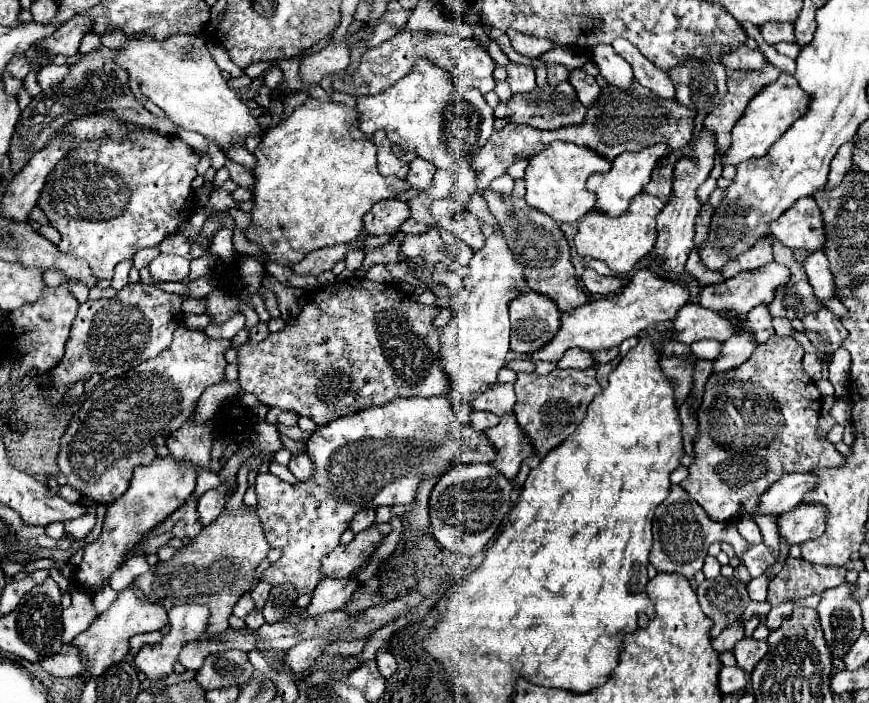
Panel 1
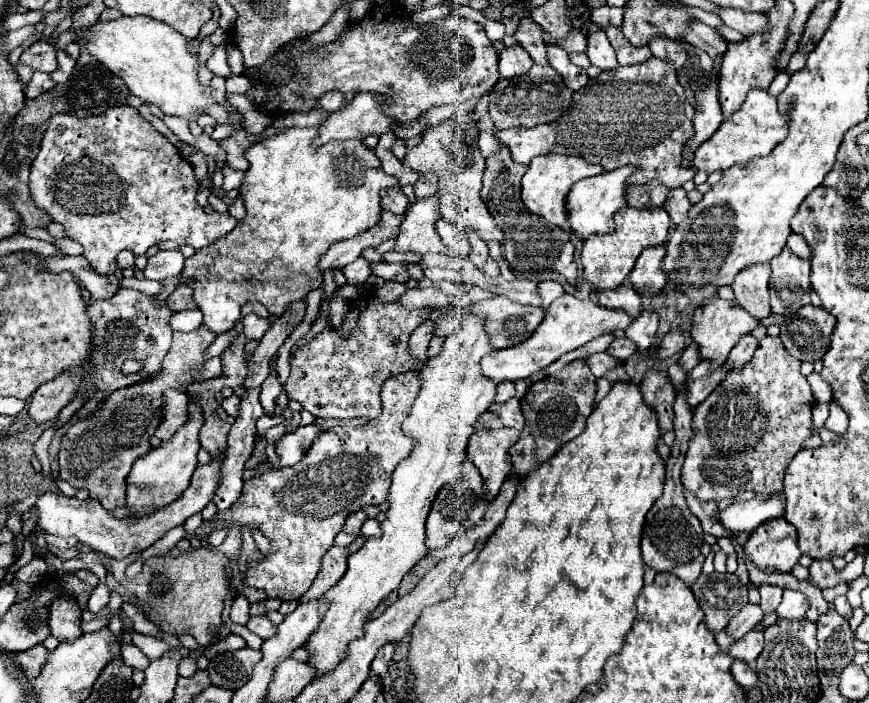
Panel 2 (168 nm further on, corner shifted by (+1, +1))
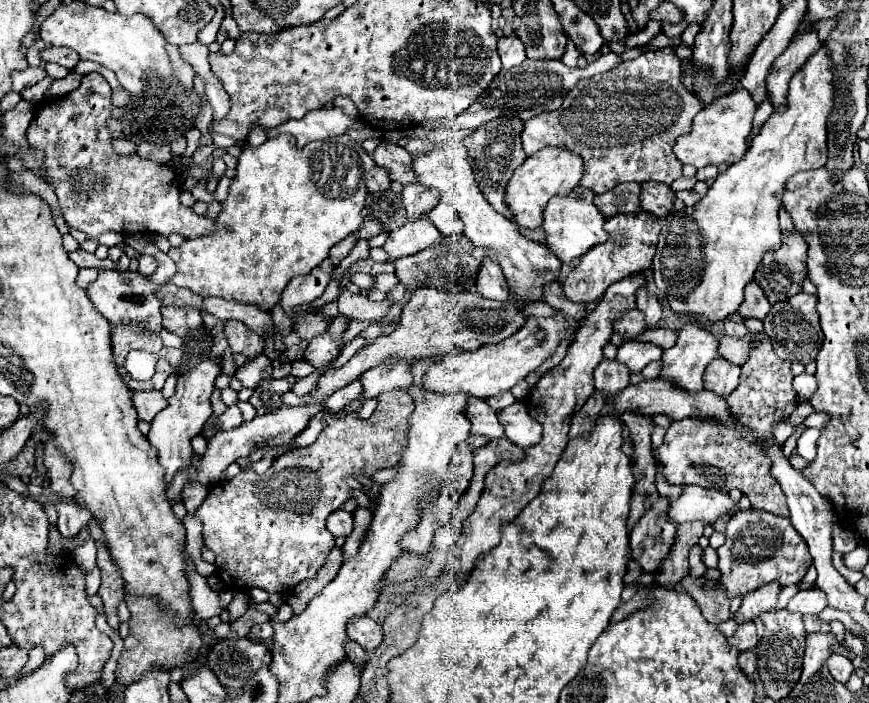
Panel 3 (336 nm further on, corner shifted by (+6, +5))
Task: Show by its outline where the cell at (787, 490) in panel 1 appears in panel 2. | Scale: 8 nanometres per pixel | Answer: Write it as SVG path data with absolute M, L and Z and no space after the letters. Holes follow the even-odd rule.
M783 492L775 494L775 496L757 494L753 500L727 506L723 512L717 514L717 518L731 532L745 532L745 530L753 532L759 524L763 524L775 516L783 516L783 508L785 508Z

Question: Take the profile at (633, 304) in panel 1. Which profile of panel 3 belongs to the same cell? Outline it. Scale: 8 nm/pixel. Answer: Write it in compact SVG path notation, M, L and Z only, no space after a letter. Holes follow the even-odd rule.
M558 312L558 316L550 318L530 318L516 334L510 338L498 342L498 344L486 344L474 352L460 352L460 354L444 354L440 362L434 362L424 378L422 384L428 392L448 394L448 392L462 392L474 398L490 398L504 390L510 390L514 384L524 380L526 374L534 372L556 348L558 340L564 336L570 336L578 328L578 322L570 318L564 312ZM536 322L544 330L546 340L542 344L536 342Z

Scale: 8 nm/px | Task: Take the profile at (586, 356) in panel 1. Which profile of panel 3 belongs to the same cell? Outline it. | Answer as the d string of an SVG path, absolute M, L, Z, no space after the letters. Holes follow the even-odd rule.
M602 360L594 370L594 386L600 392L616 394L630 384L630 370L616 360Z

